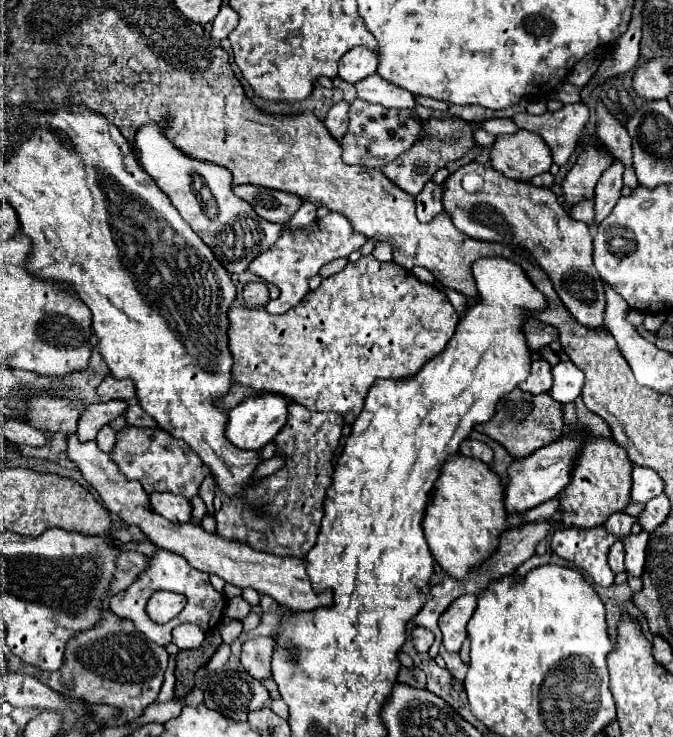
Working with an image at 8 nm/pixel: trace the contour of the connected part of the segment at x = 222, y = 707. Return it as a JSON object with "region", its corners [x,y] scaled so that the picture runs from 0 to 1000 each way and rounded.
{"region":[[[366,910],[321,913],[303,932],[303,957],[351,978],[366,976],[366,957],[392,957],[398,948],[395,932]]]}

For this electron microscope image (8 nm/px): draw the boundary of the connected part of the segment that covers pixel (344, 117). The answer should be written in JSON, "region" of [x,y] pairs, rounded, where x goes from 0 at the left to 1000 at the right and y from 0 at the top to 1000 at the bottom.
{"region":[[[505,137],[499,140],[490,151],[487,151],[487,159],[481,161],[481,170],[484,175],[490,178],[490,183],[505,191],[511,186],[511,178],[517,172],[517,140],[514,137]]]}

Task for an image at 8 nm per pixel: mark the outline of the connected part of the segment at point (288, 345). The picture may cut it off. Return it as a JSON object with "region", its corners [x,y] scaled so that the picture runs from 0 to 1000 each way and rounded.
{"region":[[[541,346],[532,354],[517,357],[505,370],[496,370],[496,373],[478,379],[473,392],[458,395],[440,417],[434,417],[431,422],[425,422],[419,427],[401,427],[389,417],[386,419],[366,419],[366,417],[348,417],[345,414],[339,419],[339,471],[342,471],[345,487],[348,487],[345,514],[351,520],[377,525],[383,531],[416,533],[416,536],[434,541],[437,547],[452,550],[461,558],[496,558],[505,563],[514,563],[514,560],[535,563],[535,558],[541,552],[541,541],[547,536],[547,528],[556,522],[559,514],[603,514],[603,512],[618,509],[630,498],[630,493],[636,493],[639,487],[645,487],[648,482],[654,482],[663,474],[666,463],[672,460],[672,455],[678,449],[678,441],[681,441],[681,427],[657,395],[651,395],[645,387],[621,381],[609,368],[603,368],[600,362],[594,362],[588,357],[568,357],[568,354],[556,351],[553,346]]]}

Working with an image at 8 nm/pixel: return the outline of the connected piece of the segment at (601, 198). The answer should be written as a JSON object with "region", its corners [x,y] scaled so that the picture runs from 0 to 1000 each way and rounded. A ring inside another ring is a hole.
{"region":[[[915,218],[889,243],[889,251],[883,256],[883,265],[886,265],[883,267],[886,270],[886,305],[892,305],[903,294],[903,289],[909,286],[909,281],[921,270],[924,235],[927,235],[927,224],[921,218]]]}

